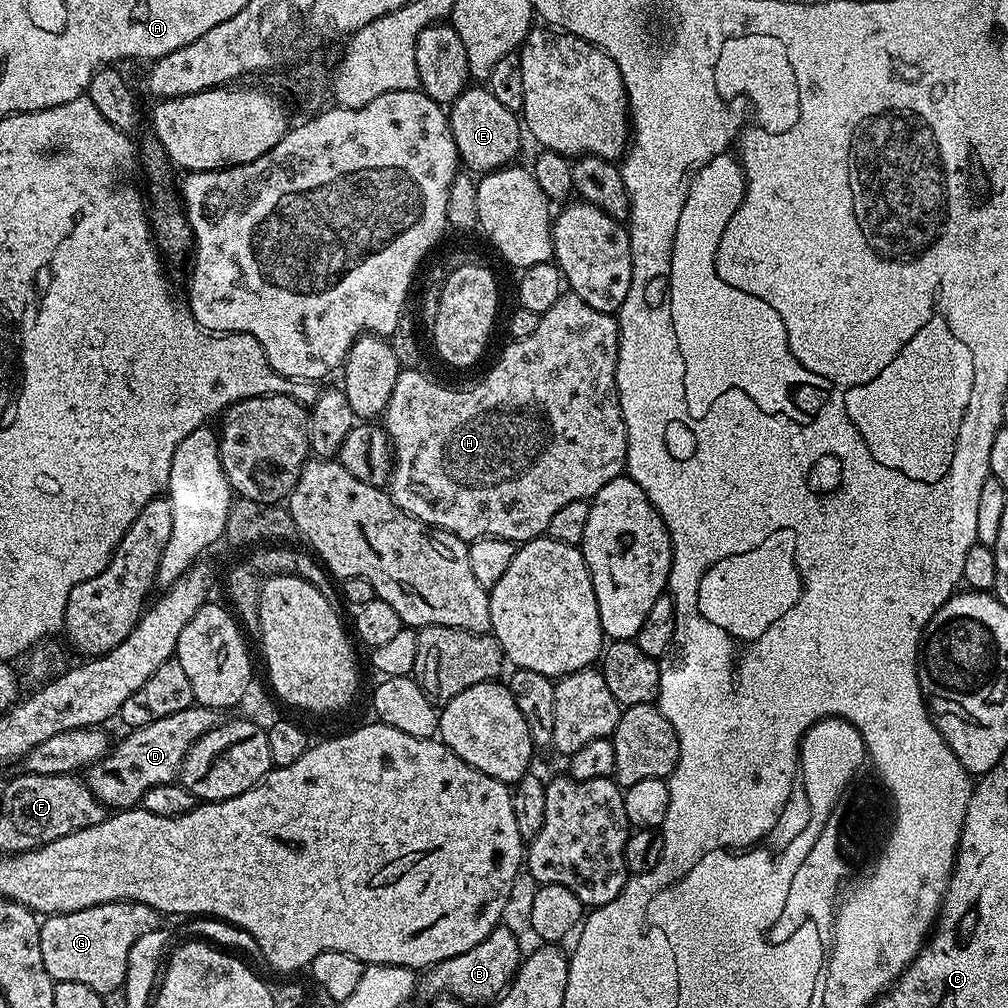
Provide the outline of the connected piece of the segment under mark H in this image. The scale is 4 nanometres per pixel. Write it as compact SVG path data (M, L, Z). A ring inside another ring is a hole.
M565 291L558 298L558 302L550 306L550 310L540 313L538 330L534 330L530 338L508 342L501 350L496 365L485 374L484 381L466 389L465 392L443 388L442 385L427 380L420 370L401 370L394 382L394 394L390 394L390 402L382 417L382 427L392 442L392 475L388 478L386 488L394 503L403 512L409 512L431 528L441 528L465 542L482 538L523 542L545 535L550 526L550 518L554 518L554 514L558 514L562 506L570 506L570 502L579 500L591 501L592 497L598 494L598 490L606 486L606 482L614 482L614 478L625 475L628 467L628 435L626 422L622 418L620 390L616 383L619 341L620 326L613 313L594 310L594 306L586 306L586 302L578 298L578 294Z

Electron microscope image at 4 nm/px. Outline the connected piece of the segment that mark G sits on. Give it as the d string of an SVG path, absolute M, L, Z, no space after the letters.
M115 900L109 904L90 906L86 910L58 912L55 916L47 917L40 926L42 962L46 962L46 970L52 975L53 981L82 982L90 986L90 990L98 990L100 996L111 997L111 992L119 993L123 989L130 948L138 938L158 927L156 920L158 914L153 908L136 904L133 900Z

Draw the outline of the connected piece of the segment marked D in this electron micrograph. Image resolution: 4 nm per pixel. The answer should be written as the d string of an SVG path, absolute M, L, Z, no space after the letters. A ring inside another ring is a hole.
M193 706L178 710L178 714L169 714L159 722L150 722L150 726L131 729L117 748L115 745L98 763L87 769L88 789L105 809L137 807L143 801L146 790L173 783L181 775L190 746L194 746L202 734L214 730L221 722L221 709Z

